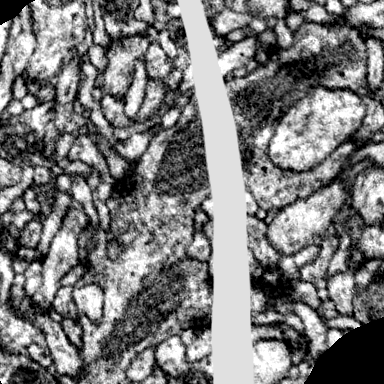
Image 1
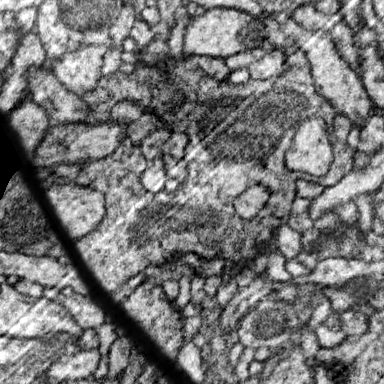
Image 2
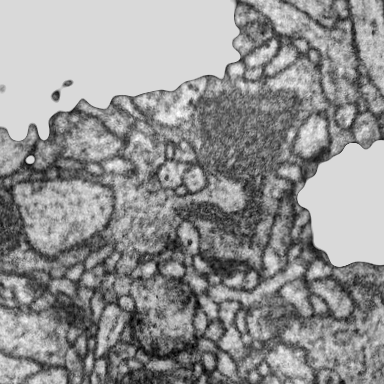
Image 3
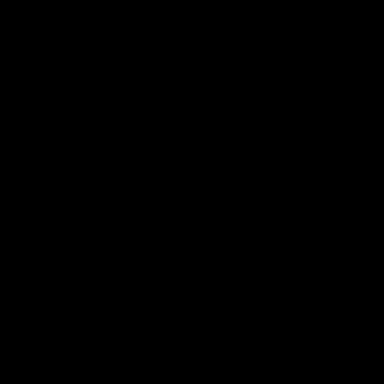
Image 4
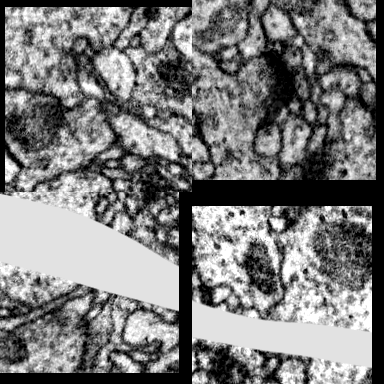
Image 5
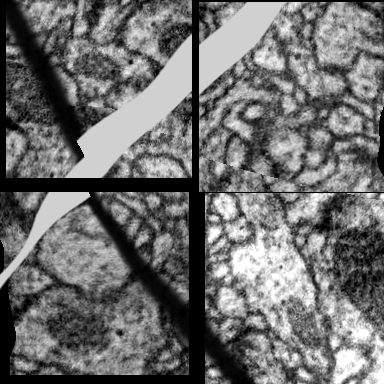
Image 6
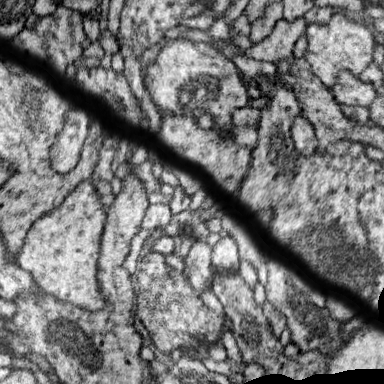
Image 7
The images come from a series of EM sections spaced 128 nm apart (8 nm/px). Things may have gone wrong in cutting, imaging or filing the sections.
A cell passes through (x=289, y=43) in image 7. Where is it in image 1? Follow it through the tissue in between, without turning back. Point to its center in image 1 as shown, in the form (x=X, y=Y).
(x=169, y=355)

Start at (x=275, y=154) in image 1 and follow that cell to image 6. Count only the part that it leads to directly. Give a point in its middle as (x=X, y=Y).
(x=90, y=248)

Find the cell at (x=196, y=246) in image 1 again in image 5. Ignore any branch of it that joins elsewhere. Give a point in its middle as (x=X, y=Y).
(x=190, y=139)

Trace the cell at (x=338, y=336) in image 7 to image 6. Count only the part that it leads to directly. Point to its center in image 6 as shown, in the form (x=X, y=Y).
(x=271, y=271)

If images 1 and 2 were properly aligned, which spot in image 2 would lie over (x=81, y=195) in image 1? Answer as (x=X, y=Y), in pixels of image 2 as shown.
(x=252, y=254)

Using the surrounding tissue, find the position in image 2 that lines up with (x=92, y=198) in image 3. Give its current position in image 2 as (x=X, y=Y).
(x=79, y=210)

